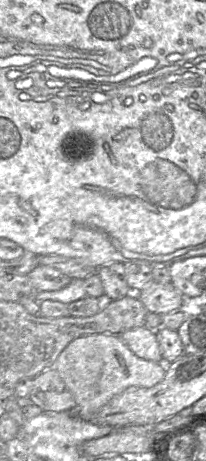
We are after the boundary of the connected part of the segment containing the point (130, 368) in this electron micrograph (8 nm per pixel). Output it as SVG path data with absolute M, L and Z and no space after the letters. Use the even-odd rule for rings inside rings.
M108 333L90 334L72 340L50 368L59 373L73 395L76 402L73 413L89 422L93 422L97 411L112 397L128 387L149 388L162 381L166 375L164 362L157 363L138 357L120 335Z

